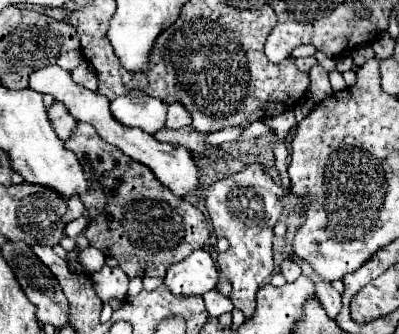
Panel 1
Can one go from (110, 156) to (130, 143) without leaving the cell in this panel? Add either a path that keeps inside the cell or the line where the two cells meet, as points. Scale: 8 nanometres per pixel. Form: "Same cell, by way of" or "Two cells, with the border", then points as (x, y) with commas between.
Two cells, with the border (77, 122), (93, 125), (98, 135), (106, 143), (114, 145), (124, 155), (146, 166), (164, 187), (170, 189), (174, 195), (185, 198)

